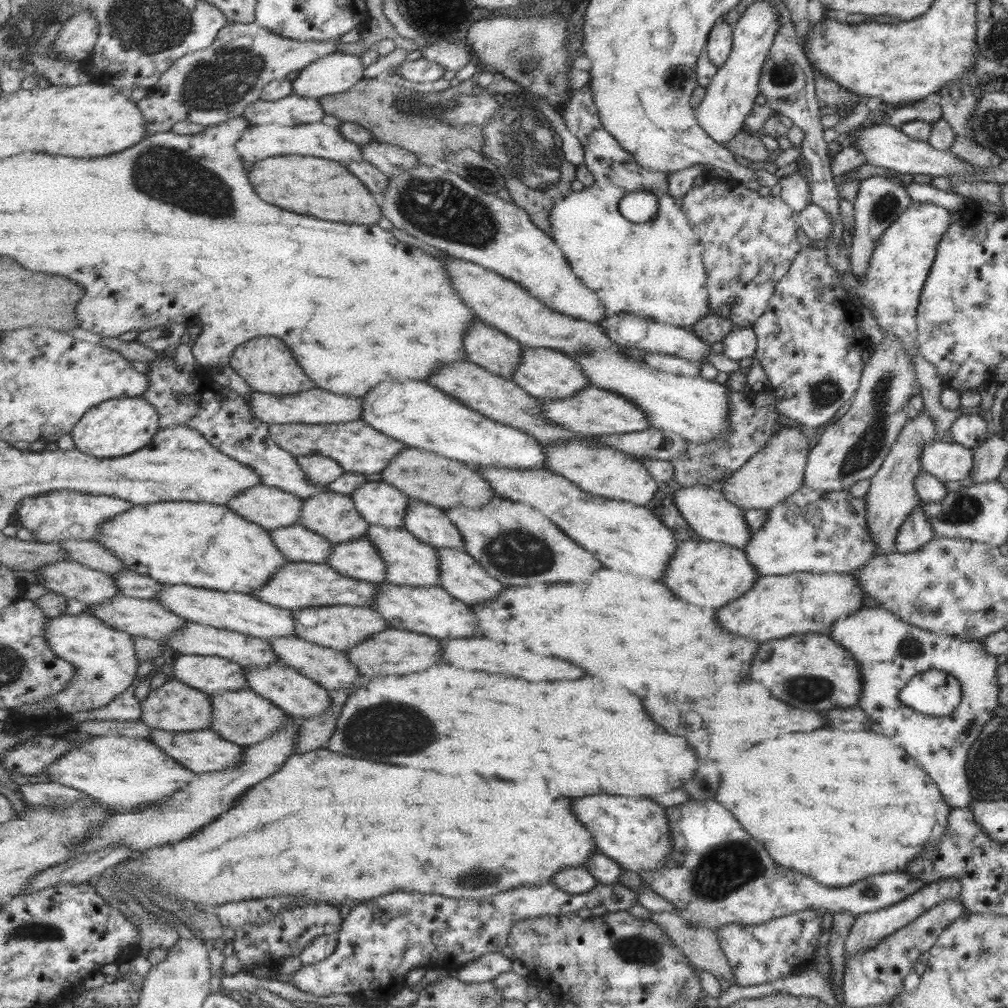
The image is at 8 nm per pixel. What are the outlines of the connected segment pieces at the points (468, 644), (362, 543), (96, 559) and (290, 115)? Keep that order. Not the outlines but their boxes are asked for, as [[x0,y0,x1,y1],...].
[[443,636,583,682],[329,535,387,583],[59,541,129,574],[243,93,327,126]]

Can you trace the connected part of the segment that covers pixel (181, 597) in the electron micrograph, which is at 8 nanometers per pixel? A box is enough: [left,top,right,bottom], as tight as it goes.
[157,585,298,638]

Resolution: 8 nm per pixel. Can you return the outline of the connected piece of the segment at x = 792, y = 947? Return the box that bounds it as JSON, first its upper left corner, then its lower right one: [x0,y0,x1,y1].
[715,910,821,986]

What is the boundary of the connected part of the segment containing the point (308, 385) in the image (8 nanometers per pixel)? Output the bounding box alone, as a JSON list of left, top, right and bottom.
[231,336,317,396]

